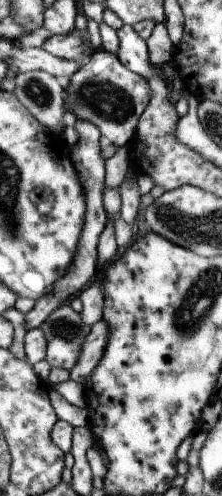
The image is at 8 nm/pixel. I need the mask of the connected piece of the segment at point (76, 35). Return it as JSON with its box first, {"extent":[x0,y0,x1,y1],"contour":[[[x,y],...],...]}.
{"extent":[42,29,98,68],"contour":[[[77,29],[71,35],[52,35],[42,48],[51,55],[79,61],[80,68],[85,62],[89,62],[94,52],[98,50],[91,47],[88,34],[81,35]]]}

